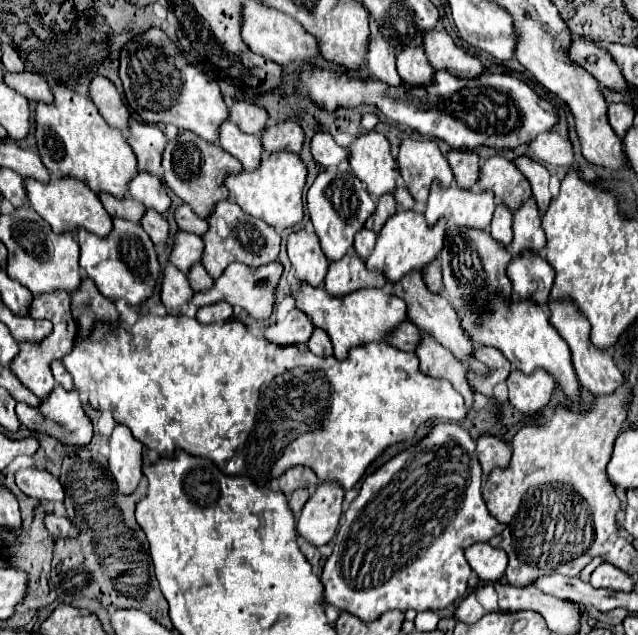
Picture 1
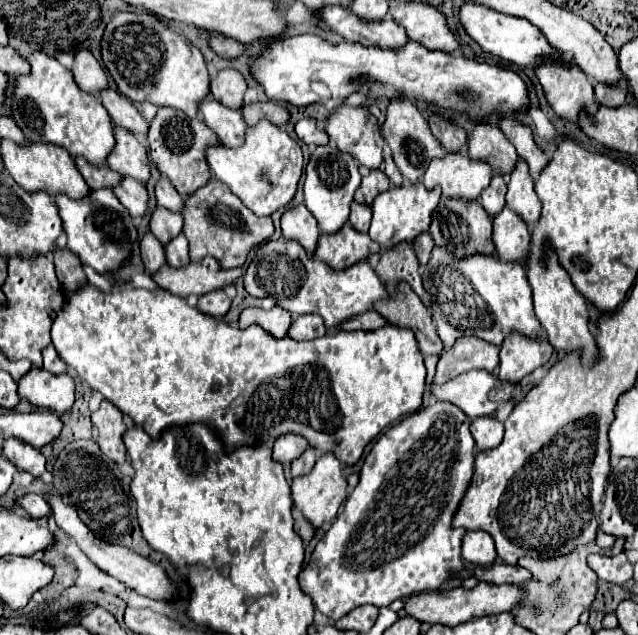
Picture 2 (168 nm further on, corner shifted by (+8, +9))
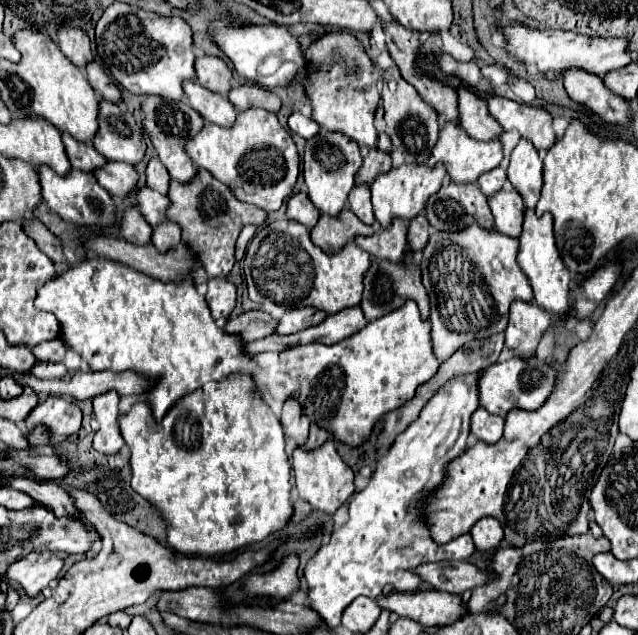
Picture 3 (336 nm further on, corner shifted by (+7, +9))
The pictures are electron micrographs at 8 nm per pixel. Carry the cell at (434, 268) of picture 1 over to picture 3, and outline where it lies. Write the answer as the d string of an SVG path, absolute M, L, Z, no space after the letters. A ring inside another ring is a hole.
M417 214L417 218L413 218L409 222L407 244L411 246L413 252L421 252L425 248L427 238L429 238L429 222L427 222L425 214Z

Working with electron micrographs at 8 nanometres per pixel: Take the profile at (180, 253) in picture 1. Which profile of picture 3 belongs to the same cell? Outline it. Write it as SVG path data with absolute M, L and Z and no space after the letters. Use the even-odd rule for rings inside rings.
M143 186L137 190L137 204L139 204L139 212L145 216L145 220L151 226L157 226L157 222L165 220L165 210L169 208L169 198L165 194L151 190L149 186Z

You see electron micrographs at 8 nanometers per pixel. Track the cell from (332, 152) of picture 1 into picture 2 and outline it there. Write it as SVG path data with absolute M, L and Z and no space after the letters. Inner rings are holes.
M300 120L296 124L296 136L304 144L316 144L316 146L326 146L328 144L328 134L318 126L316 120Z

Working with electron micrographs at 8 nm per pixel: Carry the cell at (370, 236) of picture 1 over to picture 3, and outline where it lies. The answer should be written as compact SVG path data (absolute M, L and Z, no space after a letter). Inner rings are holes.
M355 184L353 186L353 190L349 192L349 208L357 216L361 216L361 222L375 224L373 206L371 206L371 194L369 194L369 184Z

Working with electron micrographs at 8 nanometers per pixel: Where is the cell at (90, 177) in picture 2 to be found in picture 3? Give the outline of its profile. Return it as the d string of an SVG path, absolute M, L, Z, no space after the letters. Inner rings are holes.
M61 134L61 136L63 136L63 144L65 144L67 158L69 158L69 162L71 162L73 168L91 172L91 170L99 168L105 162L105 158L101 154L97 154L91 144L79 142L71 134Z

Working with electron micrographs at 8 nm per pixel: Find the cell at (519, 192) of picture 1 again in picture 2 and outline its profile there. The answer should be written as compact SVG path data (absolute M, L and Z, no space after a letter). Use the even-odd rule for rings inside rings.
M478 124L468 140L468 154L474 160L488 162L496 174L504 178L514 170L518 162L518 154L514 146L504 138L504 132L494 126Z

